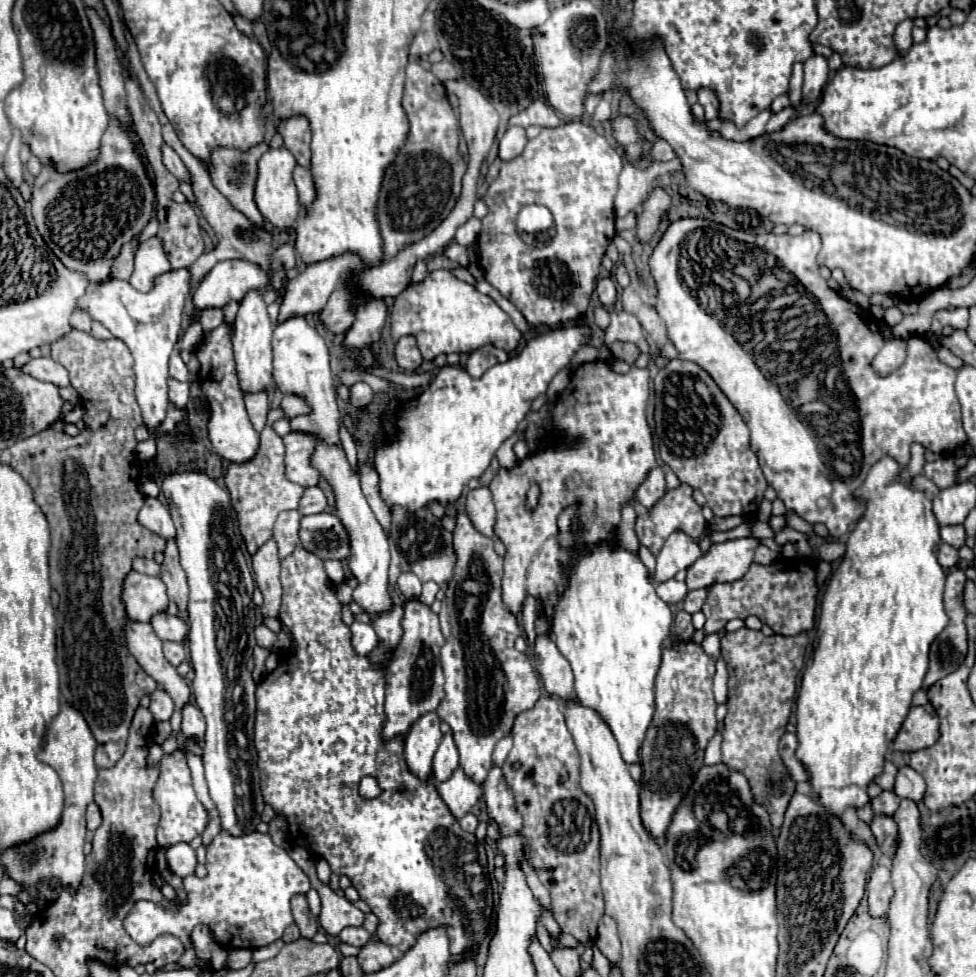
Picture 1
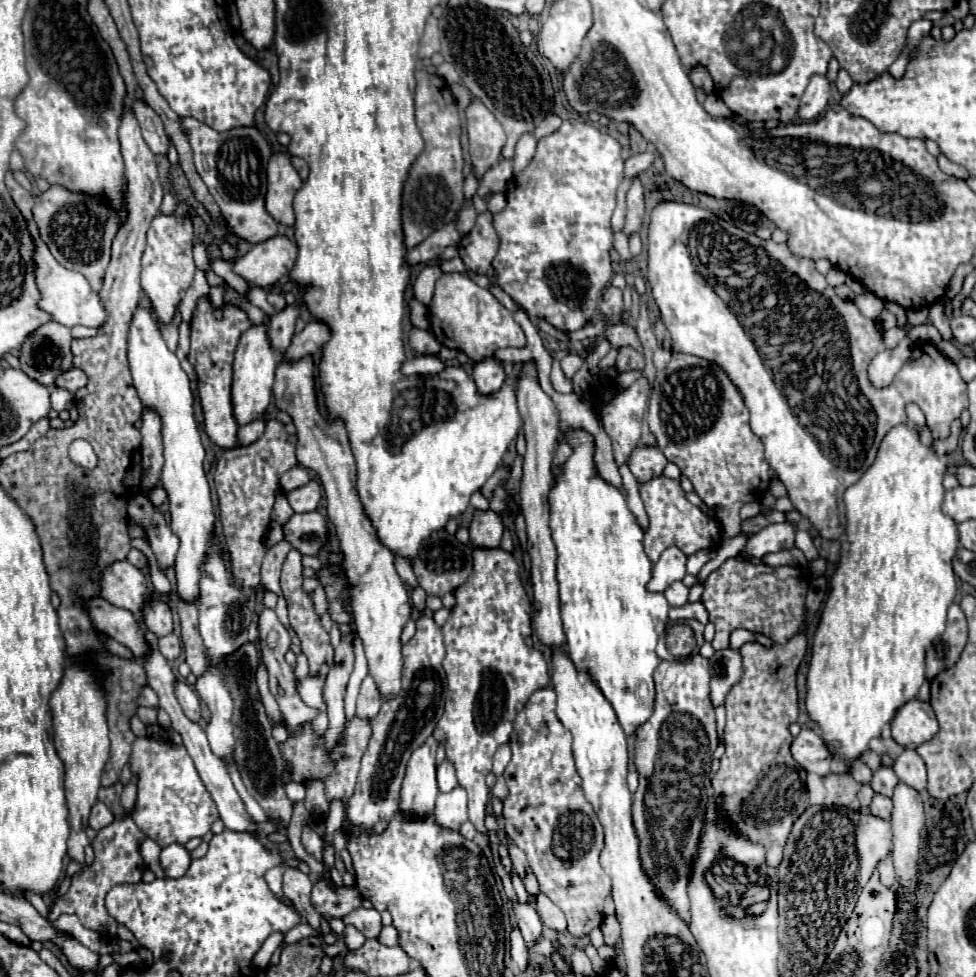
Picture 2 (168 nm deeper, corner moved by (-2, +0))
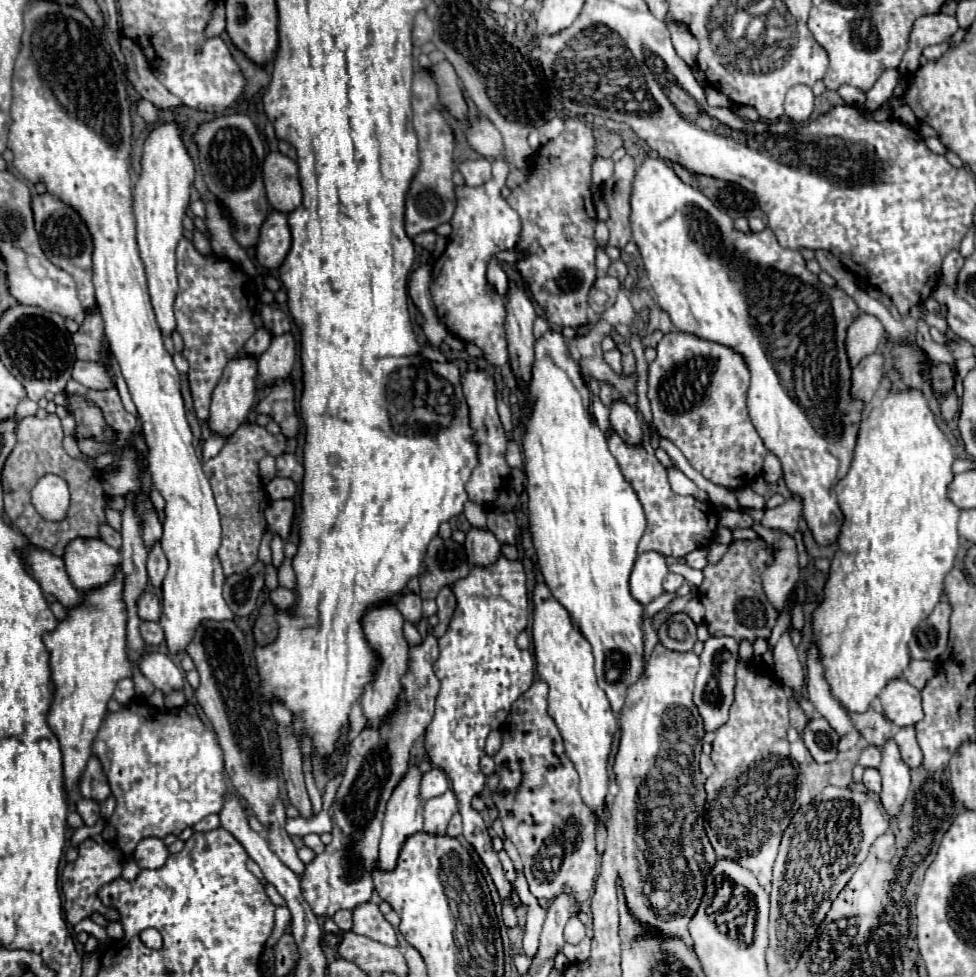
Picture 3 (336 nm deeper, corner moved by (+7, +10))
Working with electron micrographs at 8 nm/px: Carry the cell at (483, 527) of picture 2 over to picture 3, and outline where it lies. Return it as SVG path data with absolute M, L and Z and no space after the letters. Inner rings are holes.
M471 527L465 537L465 551L471 565L491 565L501 555L501 543L489 529L477 529Z

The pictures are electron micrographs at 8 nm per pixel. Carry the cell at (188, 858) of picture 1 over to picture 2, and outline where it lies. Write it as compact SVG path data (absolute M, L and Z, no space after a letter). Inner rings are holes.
M168 845L160 851L160 865L164 869L164 875L170 879L184 875L190 867L190 861L190 853L184 849L184 845Z

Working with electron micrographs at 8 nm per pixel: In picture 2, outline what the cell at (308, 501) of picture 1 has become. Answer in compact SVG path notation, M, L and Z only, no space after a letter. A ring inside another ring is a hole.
M310 481L304 487L298 487L298 489L288 491L286 493L286 499L288 499L288 503L292 505L292 509L296 513L314 511L318 507L318 501L320 501L320 485L316 481Z

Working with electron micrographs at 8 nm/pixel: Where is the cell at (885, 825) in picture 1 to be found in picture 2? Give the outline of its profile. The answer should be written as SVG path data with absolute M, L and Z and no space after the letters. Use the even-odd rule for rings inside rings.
M874 795L872 803L870 803L870 813L878 815L882 819L890 819L892 813L892 799L886 795Z

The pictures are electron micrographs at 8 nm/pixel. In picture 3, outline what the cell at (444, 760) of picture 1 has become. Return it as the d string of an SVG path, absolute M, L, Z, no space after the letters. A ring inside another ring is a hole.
M433 767L431 771L427 771L423 775L423 781L421 781L423 801L427 801L431 797L437 797L437 795L443 795L447 789L449 789L449 781L447 781L447 775L441 769Z

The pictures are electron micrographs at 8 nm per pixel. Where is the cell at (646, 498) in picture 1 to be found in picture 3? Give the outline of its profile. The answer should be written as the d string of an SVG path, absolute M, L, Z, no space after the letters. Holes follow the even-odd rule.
M625 401L611 405L611 427L627 445L631 445L631 447L643 445L641 421L639 421L637 413Z

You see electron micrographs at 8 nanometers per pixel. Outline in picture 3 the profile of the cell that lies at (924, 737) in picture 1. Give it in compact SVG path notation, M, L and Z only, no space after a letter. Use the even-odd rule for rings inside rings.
M905 679L891 681L879 693L885 717L897 727L909 727L923 719L921 709L921 691L907 683Z

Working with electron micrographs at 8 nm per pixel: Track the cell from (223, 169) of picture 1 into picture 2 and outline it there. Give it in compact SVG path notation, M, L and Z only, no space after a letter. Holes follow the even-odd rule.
M182 117L180 129L192 147L198 175L206 183L210 195L214 197L234 235L248 243L262 243L274 237L278 233L278 223L272 219L272 215L268 215L264 207L266 167L272 149L262 133L256 127L236 127L218 133L194 117Z

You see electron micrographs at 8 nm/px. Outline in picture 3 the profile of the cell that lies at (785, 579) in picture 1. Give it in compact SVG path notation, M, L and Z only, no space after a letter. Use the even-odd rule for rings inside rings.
M733 541L729 551L717 563L709 563L703 569L703 583L699 585L699 601L705 605L705 623L715 637L735 637L737 641L757 637L769 637L777 621L775 607L767 601L761 585L765 567L773 563L773 555L767 551L765 541Z

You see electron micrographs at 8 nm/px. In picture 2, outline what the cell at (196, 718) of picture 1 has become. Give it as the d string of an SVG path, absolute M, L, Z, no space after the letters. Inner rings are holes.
M176 681L176 699L178 699L184 715L190 721L198 721L198 717L200 717L200 701L198 701L196 691L190 685L186 685L184 681Z

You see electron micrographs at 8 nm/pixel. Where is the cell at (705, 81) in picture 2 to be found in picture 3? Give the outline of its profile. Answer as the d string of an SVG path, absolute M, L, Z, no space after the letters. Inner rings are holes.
M669 25L669 31L671 31L671 39L673 39L673 47L675 47L677 55L689 67L695 67L697 65L697 53L699 53L699 45L697 45L695 37L679 25Z

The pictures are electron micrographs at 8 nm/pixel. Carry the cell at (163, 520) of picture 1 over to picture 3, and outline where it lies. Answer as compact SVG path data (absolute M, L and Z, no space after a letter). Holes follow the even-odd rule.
M159 541L149 549L147 573L149 573L151 585L153 585L153 587L161 587L163 577L165 577L165 573L167 573L167 557L165 557L165 551L161 549L161 543L159 543Z

